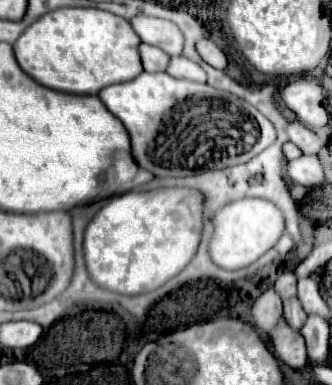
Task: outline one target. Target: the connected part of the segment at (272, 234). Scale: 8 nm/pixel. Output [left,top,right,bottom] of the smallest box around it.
[209,198,285,270]

